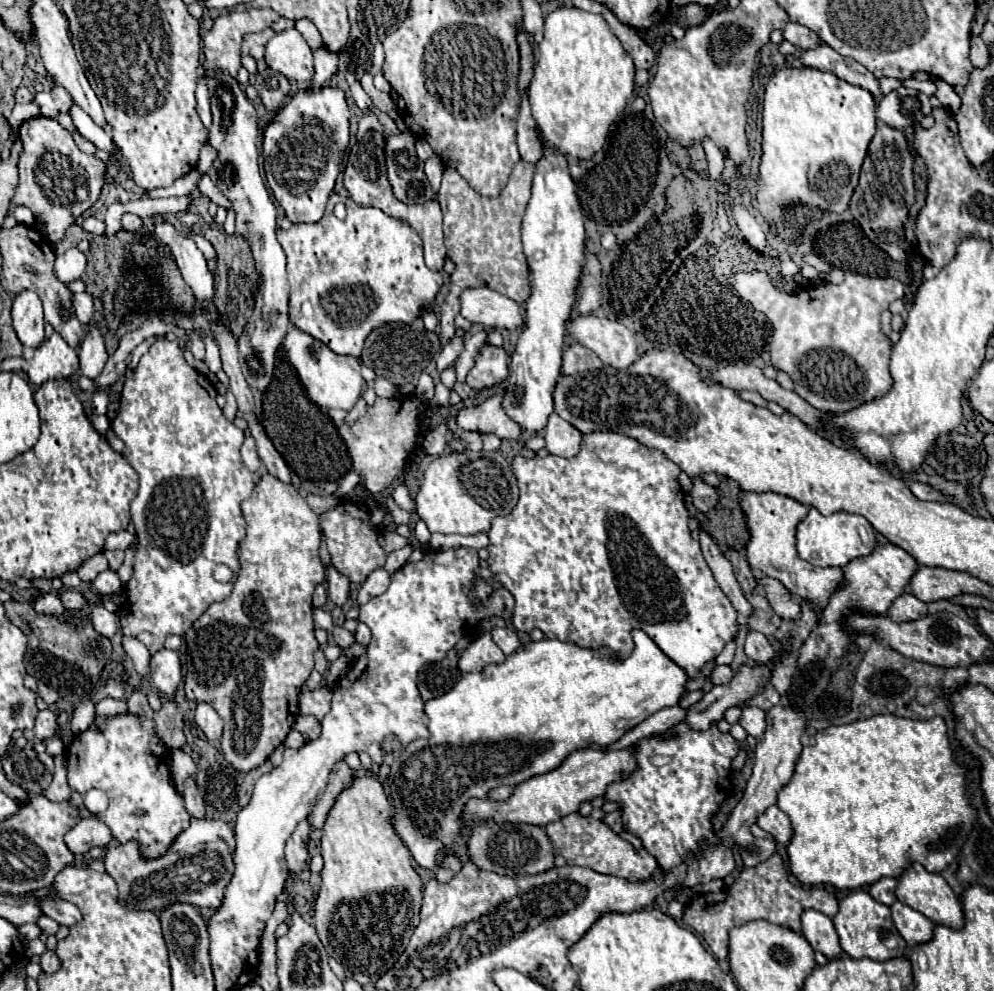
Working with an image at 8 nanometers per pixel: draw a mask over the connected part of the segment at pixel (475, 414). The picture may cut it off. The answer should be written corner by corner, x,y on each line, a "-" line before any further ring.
493,395
475,407
461,409
457,413
457,425
477,433
493,433
499,439
521,437
521,427
517,427
501,407
501,395

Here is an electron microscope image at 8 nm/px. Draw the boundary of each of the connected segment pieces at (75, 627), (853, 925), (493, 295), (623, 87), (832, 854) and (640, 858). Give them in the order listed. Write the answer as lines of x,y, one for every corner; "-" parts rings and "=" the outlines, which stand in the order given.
5,601
3,605
7,619
21,627
29,639
25,653
27,673
41,679
51,689
57,689
59,697
73,705
87,701
99,683
101,669
111,659
111,643
93,629
89,611
65,611
63,615
53,617
35,613
29,601
=
853,891
841,899
839,913
833,917
833,925
837,929
843,951
853,959
869,957
873,961
887,961
907,953
907,943
891,921
891,909
875,901
867,891
=
489,287
465,289
461,293
461,315
471,323
479,323
497,331
517,331
525,325
523,307
=
559,7
545,17
545,39
539,45
541,57
537,61
531,85
529,101
533,117
545,143
555,145
561,153
577,159
591,159
605,143
609,125
625,109
627,99
635,89
635,63
623,49
621,41
611,33
603,15
581,11
577,7
=
873,715
863,721
853,721
849,725
833,725
815,735
815,745
803,747
799,755
799,769
793,771
791,781
783,787
783,795
779,795
777,805
781,807
783,813
789,815
791,825
793,825
793,839
787,845
787,855
789,855
789,865
793,875
803,883
803,885
819,885
819,883
829,883
837,889
859,889
859,887
869,887
875,881
883,877
899,877
911,863
921,863
927,871
941,873
947,869
963,849
967,835
973,829
973,823
977,821
977,809
973,807
971,795
967,793
967,775
969,771
959,765
953,757
953,749
949,745
949,735
947,735
947,725
943,717
933,717
933,719
903,719
897,715
=
571,813
561,821
545,825
545,833
551,841
555,855
561,855
567,861
567,865
589,867
597,873
615,875
627,881
647,881
657,869
657,861
653,859
653,855
649,855
645,849
635,849
631,843
613,833
603,821
597,821
593,817

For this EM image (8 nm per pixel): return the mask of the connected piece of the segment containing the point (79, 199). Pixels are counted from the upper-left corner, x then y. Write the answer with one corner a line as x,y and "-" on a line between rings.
39,115
25,121
19,127
19,137
23,151
17,163
19,185
15,189
13,203
29,207
37,219
45,221
49,241
59,243
65,237
67,227
97,201
105,177
105,163
95,155
79,151
69,131
51,117

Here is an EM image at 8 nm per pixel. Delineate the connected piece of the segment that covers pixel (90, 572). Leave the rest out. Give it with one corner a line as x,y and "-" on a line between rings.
97,553
97,555
89,557
87,561
83,561
83,565
77,569
77,575
81,577
81,581
91,583
91,581
93,581
101,571
105,571
105,569
109,569
107,559
105,559
103,553

